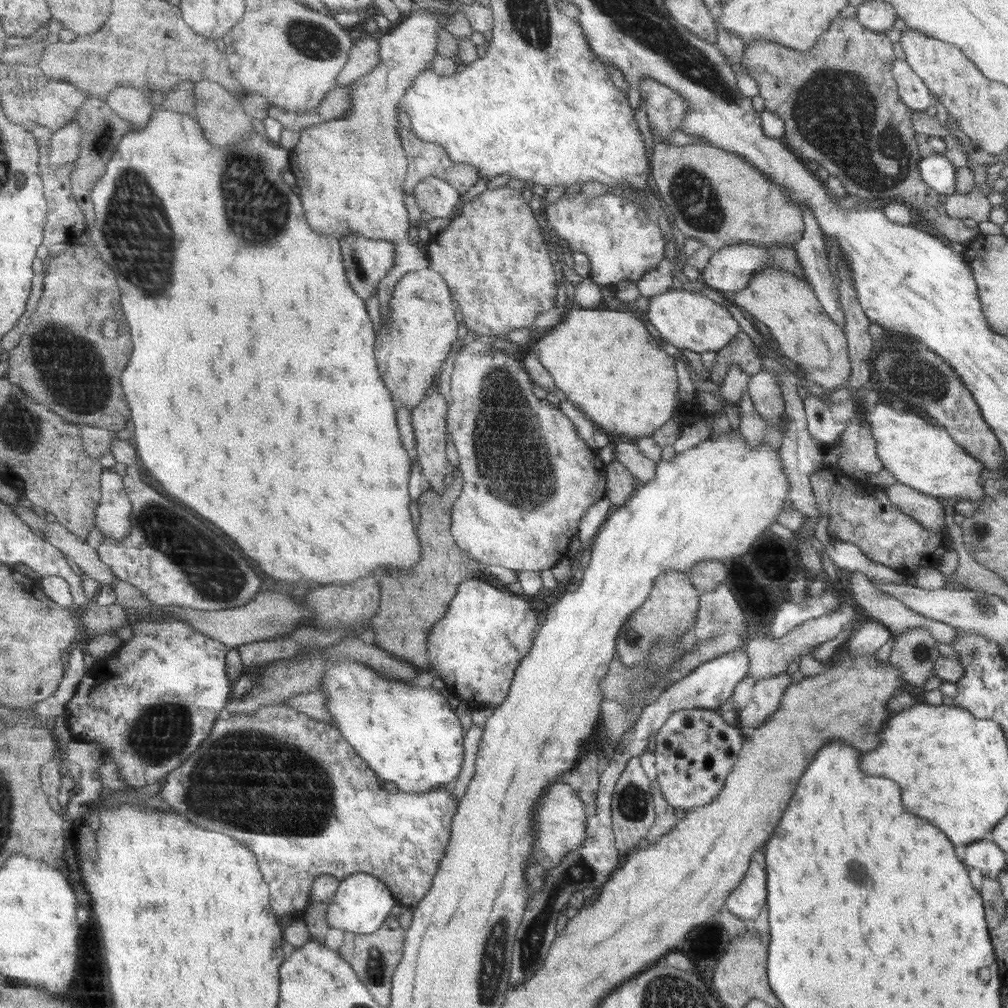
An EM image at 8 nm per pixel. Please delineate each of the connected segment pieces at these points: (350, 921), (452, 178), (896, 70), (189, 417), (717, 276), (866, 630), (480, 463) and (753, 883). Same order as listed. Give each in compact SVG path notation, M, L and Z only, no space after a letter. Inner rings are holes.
M355 873L340 881L338 892L329 903L327 921L333 928L370 935L382 927L397 904L394 893L381 879L367 873Z
M400 125L397 135L401 142L403 142L403 148L405 148L407 158L409 158L410 161L407 179L405 179L405 185L403 185L407 195L414 194L418 184L430 176L446 180L449 184L454 185L460 193L469 192L469 190L479 182L479 178L481 178L481 171L479 171L479 168L469 163L457 163L453 161L449 153L447 153L447 149L445 149L442 144L423 141L422 138L417 136L413 129L410 130Z
M896 59L891 72L897 85L897 95L905 106L912 111L925 111L933 105L933 97L929 94L929 89L911 71L905 61Z
M158 108L152 114L147 126L125 134L120 143L114 145L113 154L115 156L107 164L107 174L103 178L99 178L99 181L95 182L95 186L93 186L91 200L95 204L95 224L89 226L87 236L91 238L95 248L99 250L101 258L113 268L113 272L115 272L115 276L119 280L119 286L123 288L121 304L123 304L123 312L125 312L125 316L127 316L127 320L131 324L131 336L133 336L133 342L135 342L133 358L131 358L131 362L129 362L129 366L127 366L127 370L123 374L123 388L132 410L135 435L133 441L145 468L161 484L167 495L172 498L175 496L177 500L181 500L187 506L195 508L201 516L205 516L207 520L211 520L219 528L223 528L243 548L243 552L247 552L247 556L251 556L259 564L259 568L263 570L263 575L269 576L273 580L295 582L295 584L299 585L318 582L325 586L350 583L361 577L371 575L379 576L389 571L391 567L393 569L413 569L413 567L416 567L417 561L421 559L421 550L418 533L417 530L415 531L413 520L411 520L411 512L409 512L409 504L411 504L411 496L409 496L411 456L409 456L409 452L405 451L401 443L401 434L399 434L399 428L397 428L397 405L394 403L390 388L387 387L385 380L381 376L377 357L375 357L376 335L375 330L373 330L373 322L369 318L366 301L355 292L347 277L340 240L333 238L333 236L321 236L321 233L311 228L310 221L306 217L306 210L302 205L302 197L295 194L291 190L292 185L287 184L285 178L283 178L285 172L294 170L291 160L293 151L283 148L278 142L273 144L273 141L265 140L259 132L248 132L239 143L231 143L229 146L213 146L195 114Z
M739 243L726 245L715 251L709 257L708 263L700 272L699 281L708 288L715 291L737 292L742 291L750 283L755 272L765 270L765 268L773 268L773 270L789 270L789 274L799 281L806 282L803 267L799 265L795 251L792 247L787 248L787 245L769 245L769 247L759 247L749 243Z
M871 619L861 620L857 632L847 641L849 655L869 655L885 644L890 637L889 631L880 622Z
M477 337L471 343L467 343L458 353L454 361L454 369L451 375L450 396L452 403L449 406L447 422L448 432L452 438L460 460L460 469L463 471L464 488L458 502L452 511L453 524L452 536L458 546L469 553L475 560L488 566L504 566L511 570L530 570L541 572L553 568L561 558L567 556L569 542L579 532L579 522L591 506L597 504L601 498L607 496L608 477L607 465L593 451L593 449L579 436L575 423L560 409L555 408L545 398L537 398L533 392L534 383L523 367L523 362L514 360L504 350L496 349L486 339Z
M750 859L746 874L735 890L727 895L727 910L739 920L755 920L766 903L765 871Z

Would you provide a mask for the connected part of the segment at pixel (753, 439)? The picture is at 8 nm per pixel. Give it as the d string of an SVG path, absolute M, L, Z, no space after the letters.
M746 390L741 393L741 399L736 406L739 408L738 418L740 419L738 431L743 435L743 439L751 447L761 445L763 443L763 432L765 432L767 426L761 415L753 408L753 403Z

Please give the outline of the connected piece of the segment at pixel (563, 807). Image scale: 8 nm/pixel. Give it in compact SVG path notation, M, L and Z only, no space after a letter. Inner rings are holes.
M562 780L557 783L551 783L547 787L547 791L543 793L537 811L535 811L535 843L533 843L533 856L535 861L542 864L546 871L549 871L563 859L569 851L573 851L585 841L587 835L587 810L585 809L585 802L577 796L577 792L565 784Z

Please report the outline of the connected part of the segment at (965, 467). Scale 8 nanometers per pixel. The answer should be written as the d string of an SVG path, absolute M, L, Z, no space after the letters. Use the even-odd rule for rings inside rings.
M864 402L861 419L867 422L875 439L875 452L882 467L891 472L897 483L935 498L969 499L972 502L984 498L983 488L979 484L983 463L965 453L965 449L955 444L943 427L880 402L871 408Z

